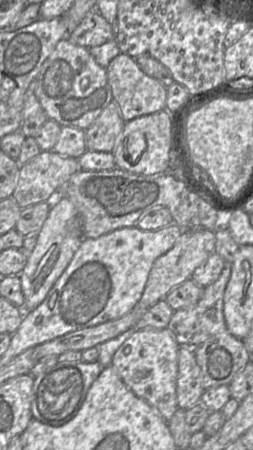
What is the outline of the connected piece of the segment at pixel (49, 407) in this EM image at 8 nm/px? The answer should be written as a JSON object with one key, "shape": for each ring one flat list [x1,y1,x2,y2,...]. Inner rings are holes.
{"shape":[[99,361,58,362,34,377,31,392,32,418,54,427,62,426,70,421,77,414,90,386,103,368]]}

